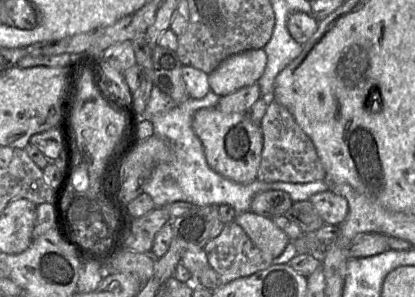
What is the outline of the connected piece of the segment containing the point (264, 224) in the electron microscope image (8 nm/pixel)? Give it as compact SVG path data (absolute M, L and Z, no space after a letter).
M247 211L237 214L234 221L254 245L269 257L278 257L290 242L287 234L277 227L271 218Z

